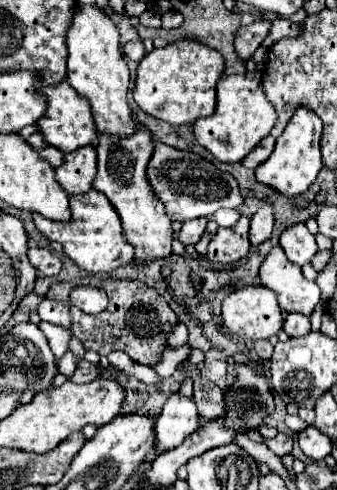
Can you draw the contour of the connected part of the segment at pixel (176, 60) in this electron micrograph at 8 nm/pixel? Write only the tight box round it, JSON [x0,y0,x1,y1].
[134,40,224,126]

